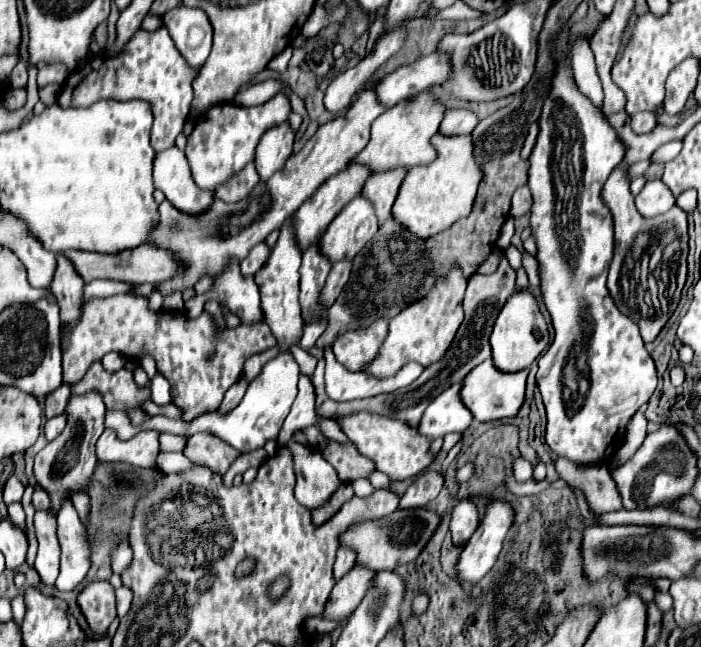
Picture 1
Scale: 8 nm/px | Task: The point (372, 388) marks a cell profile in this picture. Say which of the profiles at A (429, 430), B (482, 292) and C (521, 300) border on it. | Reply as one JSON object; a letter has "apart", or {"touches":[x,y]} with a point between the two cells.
{"A":"apart","B":{"touches":[363,397]},"C":"apart"}

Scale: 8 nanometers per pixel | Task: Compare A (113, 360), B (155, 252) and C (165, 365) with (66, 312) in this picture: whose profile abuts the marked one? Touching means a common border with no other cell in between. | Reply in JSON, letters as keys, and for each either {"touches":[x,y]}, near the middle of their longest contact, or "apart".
{"A":"apart","B":{"touches":[74,268]},"C":{"touches":[78,320]}}

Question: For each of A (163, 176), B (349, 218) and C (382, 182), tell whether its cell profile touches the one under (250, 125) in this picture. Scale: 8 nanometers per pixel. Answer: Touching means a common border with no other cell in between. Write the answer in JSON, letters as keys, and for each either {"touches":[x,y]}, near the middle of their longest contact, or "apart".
{"A":{"touches":[193,177]},"B":"apart","C":"apart"}

